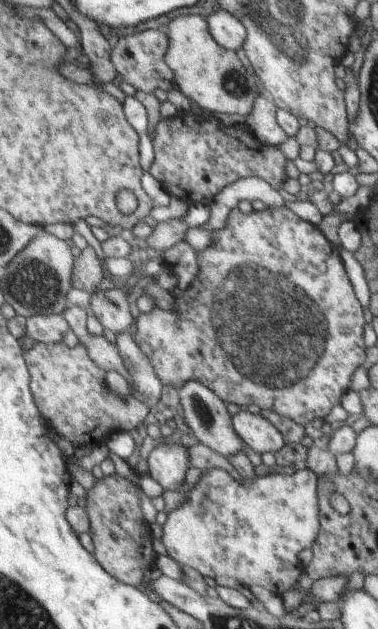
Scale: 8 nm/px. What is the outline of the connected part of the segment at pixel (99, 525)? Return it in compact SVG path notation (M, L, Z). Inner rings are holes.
M117 473L95 479L93 486L86 490L84 509L89 518L88 533L94 546L97 562L105 571L113 574L113 578L139 588L145 582L144 568L151 567L155 556L153 552L149 554L147 550L149 548L147 542L151 540L151 534L141 518L141 494L138 494L138 480L138 475L135 476L137 483L134 483Z

